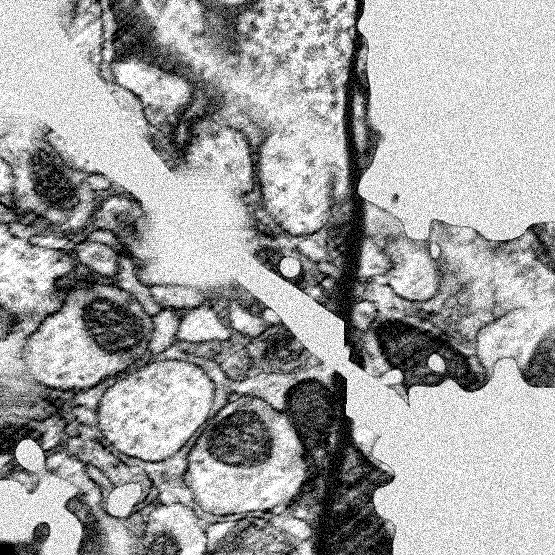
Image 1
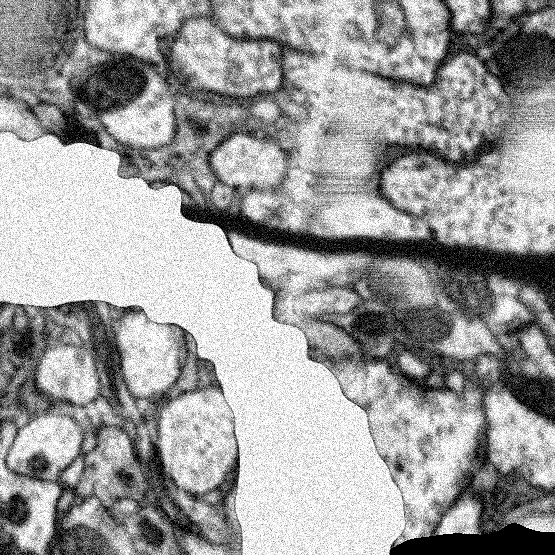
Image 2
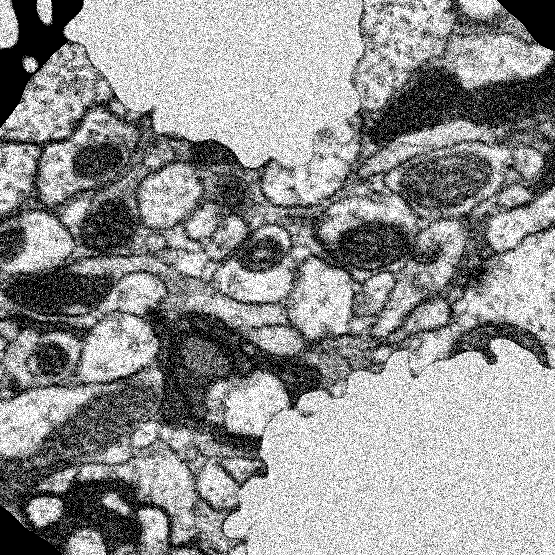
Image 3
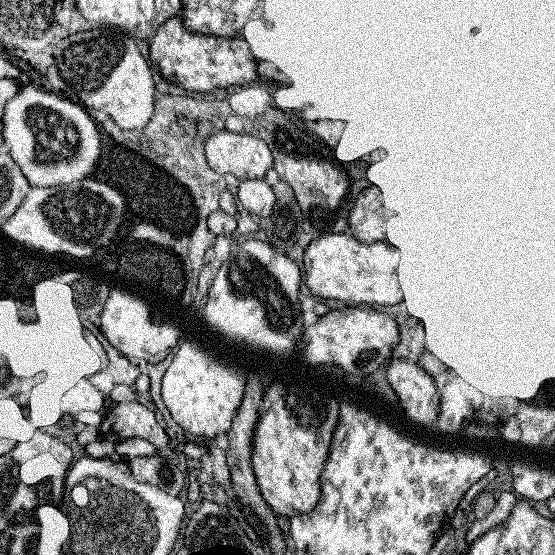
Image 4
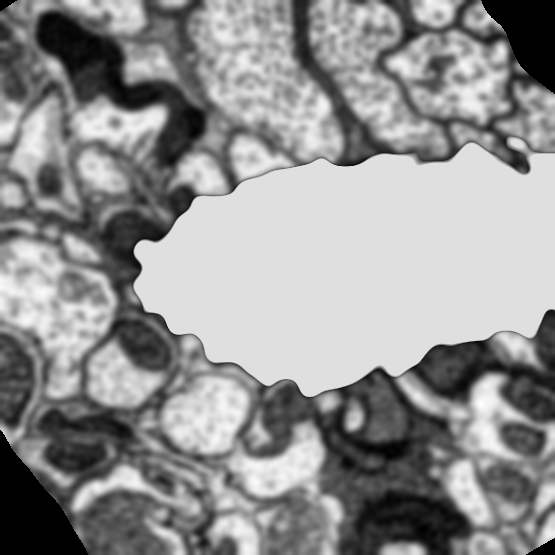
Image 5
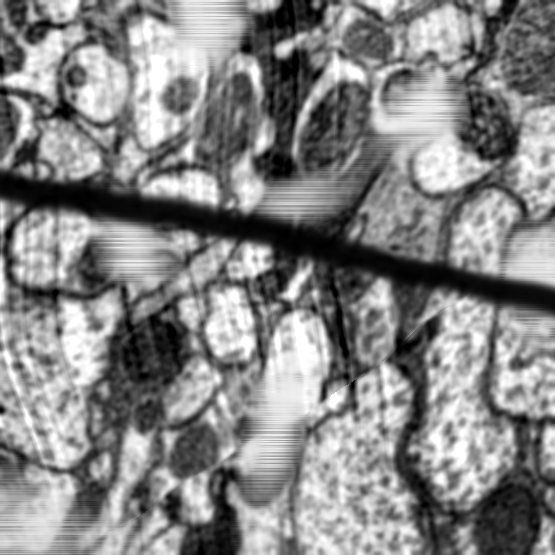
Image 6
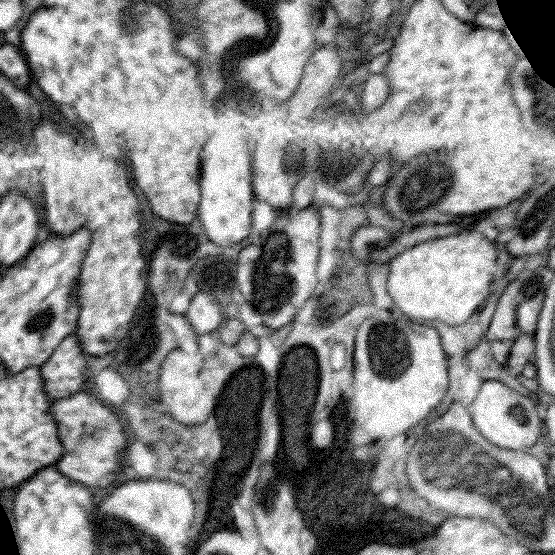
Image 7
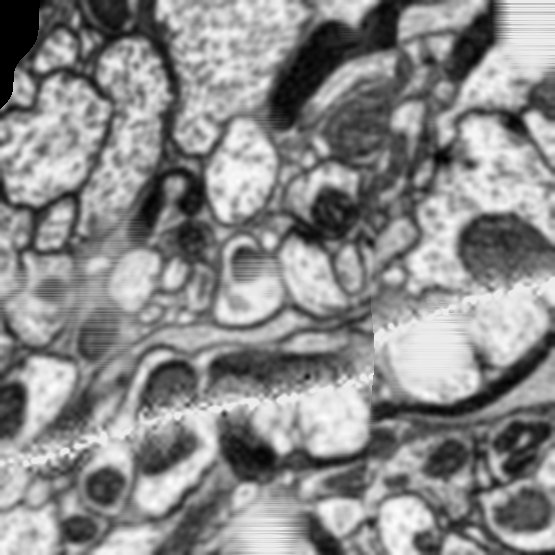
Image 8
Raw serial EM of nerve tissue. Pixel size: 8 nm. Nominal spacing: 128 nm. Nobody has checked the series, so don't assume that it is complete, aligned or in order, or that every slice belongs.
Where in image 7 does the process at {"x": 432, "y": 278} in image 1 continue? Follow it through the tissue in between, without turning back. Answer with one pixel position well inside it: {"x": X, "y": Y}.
{"x": 185, "y": 391}

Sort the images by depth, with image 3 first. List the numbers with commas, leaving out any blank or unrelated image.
3, 8, 2, 6, 4, 7, 5, 1

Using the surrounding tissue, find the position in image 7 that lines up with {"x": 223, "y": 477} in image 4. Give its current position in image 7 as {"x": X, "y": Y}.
{"x": 528, "y": 223}

